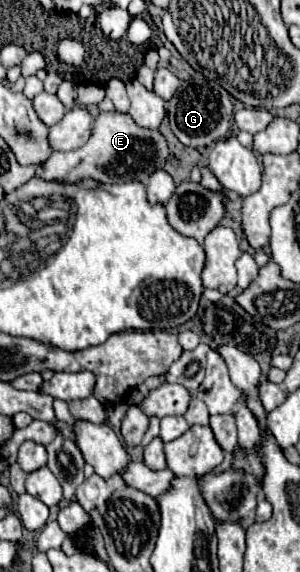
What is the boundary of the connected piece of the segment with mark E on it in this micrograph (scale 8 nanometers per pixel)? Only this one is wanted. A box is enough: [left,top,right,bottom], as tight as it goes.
[35,113,167,185]

